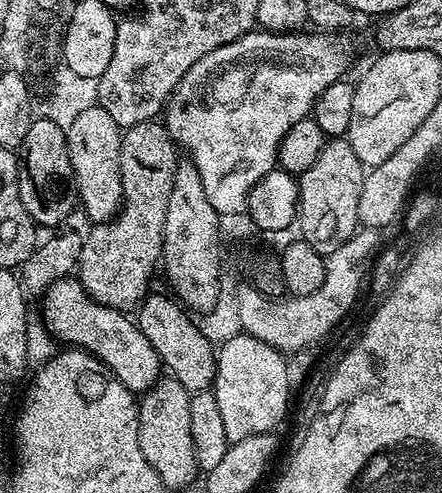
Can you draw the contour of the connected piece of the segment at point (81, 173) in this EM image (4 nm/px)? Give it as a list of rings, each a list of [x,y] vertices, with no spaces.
[[[93,107],[81,112],[66,130],[69,146],[69,162],[73,162],[75,191],[81,212],[91,219],[92,225],[106,224],[123,203],[123,187],[119,177],[121,158],[121,129],[101,107]]]

